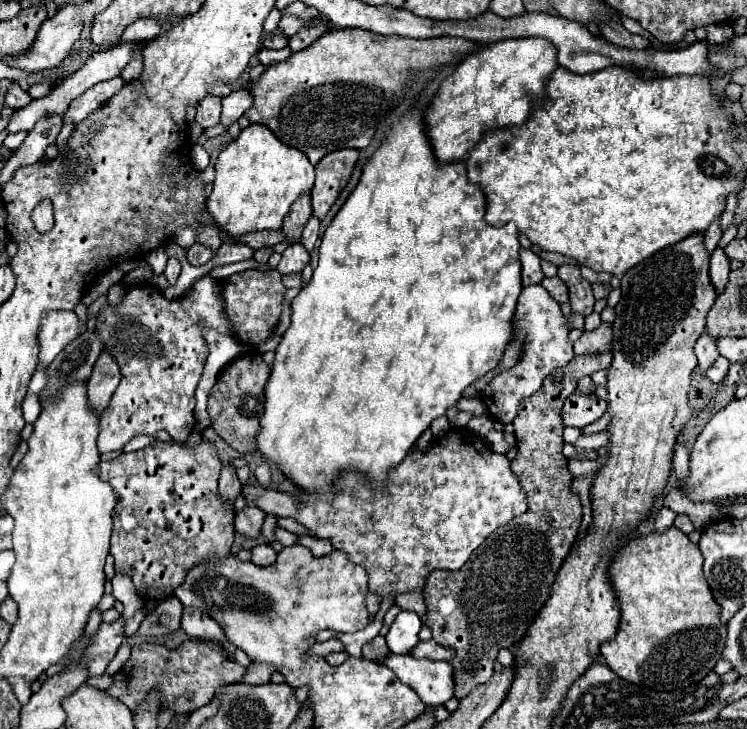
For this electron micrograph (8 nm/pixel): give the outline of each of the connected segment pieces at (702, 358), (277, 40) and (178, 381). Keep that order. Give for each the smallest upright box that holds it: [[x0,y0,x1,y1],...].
[[696,334,720,374],[262,34,288,50],[96,276,232,452]]

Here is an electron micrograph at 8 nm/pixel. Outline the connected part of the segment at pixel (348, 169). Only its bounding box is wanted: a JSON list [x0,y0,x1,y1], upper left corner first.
[312,148,360,218]

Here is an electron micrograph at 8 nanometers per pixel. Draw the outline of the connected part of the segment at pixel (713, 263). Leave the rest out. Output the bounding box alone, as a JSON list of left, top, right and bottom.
[710,246,730,294]

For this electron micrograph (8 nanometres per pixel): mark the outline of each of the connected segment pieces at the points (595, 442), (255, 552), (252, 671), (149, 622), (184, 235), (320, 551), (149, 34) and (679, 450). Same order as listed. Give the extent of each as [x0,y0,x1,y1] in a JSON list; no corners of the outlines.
[[574,432,608,450],[252,544,276,566],[240,662,276,684],[136,596,182,638],[174,226,196,248],[300,536,334,556],[122,18,162,42],[672,444,688,480]]

